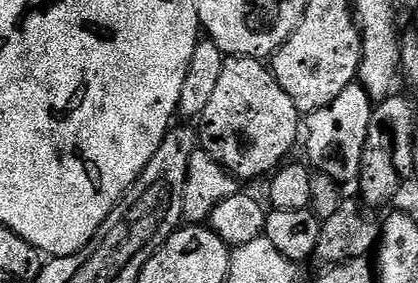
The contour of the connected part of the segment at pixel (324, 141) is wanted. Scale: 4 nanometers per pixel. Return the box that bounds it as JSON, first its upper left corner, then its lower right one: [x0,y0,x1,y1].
[304,84,375,183]

